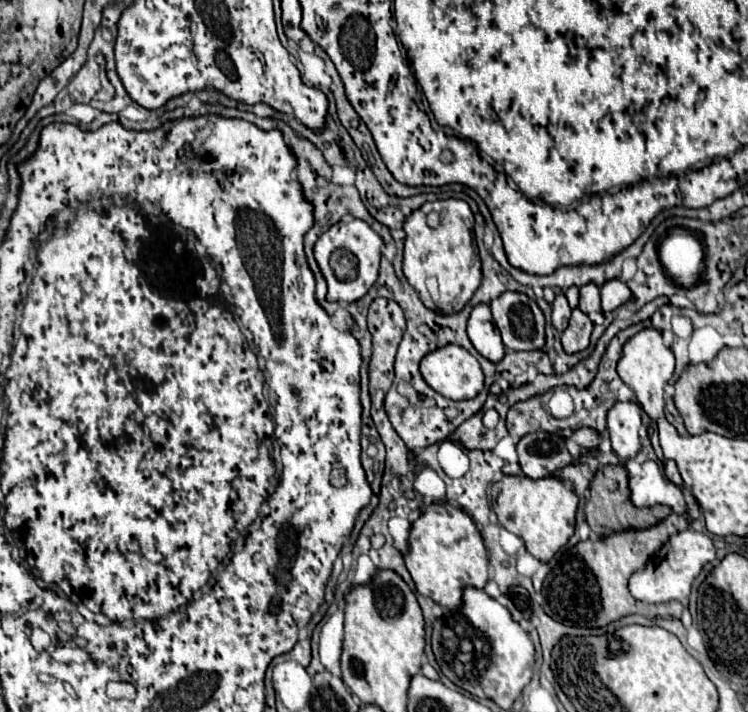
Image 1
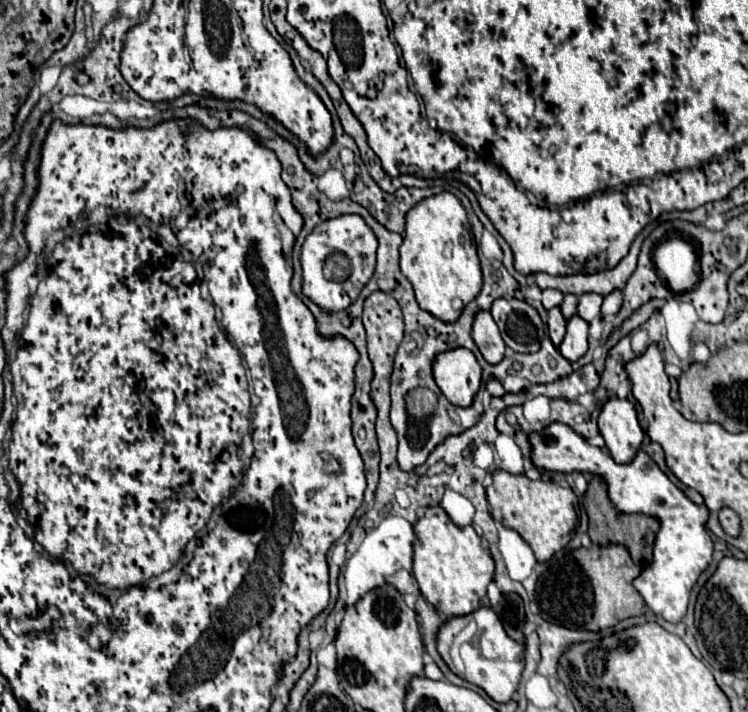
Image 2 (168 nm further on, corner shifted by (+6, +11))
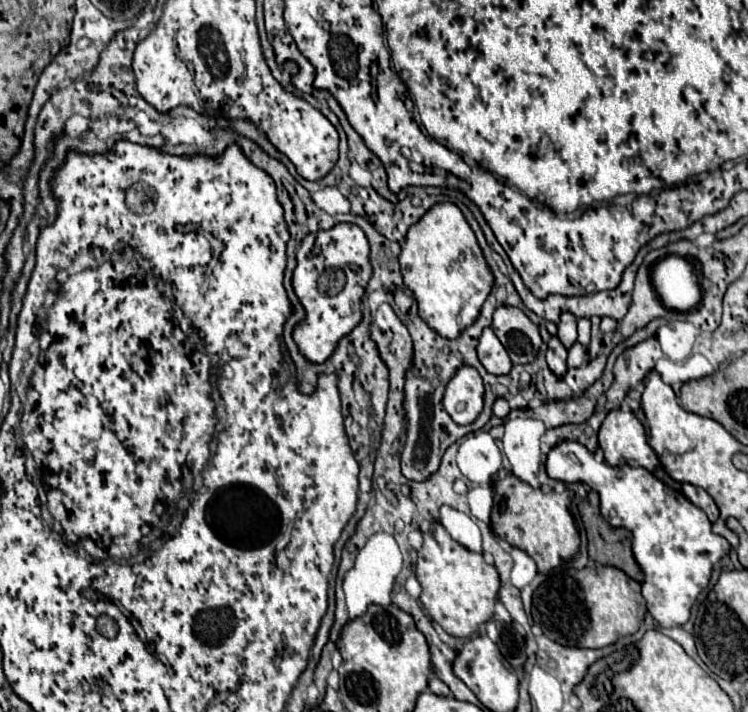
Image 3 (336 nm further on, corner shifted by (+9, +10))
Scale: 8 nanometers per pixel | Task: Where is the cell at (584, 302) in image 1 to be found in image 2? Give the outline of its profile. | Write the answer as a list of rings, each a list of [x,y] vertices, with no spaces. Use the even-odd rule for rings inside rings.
[[[583,294],[579,298],[579,308],[577,308],[577,314],[585,320],[585,322],[591,322],[599,310],[601,310],[601,302],[603,298],[599,294]]]

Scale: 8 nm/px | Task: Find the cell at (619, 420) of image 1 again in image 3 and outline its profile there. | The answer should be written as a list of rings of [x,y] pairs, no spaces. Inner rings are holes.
[[[612,409],[600,425],[598,443],[604,459],[614,467],[632,465],[654,471],[660,465],[654,449],[648,445],[644,425],[632,411]]]

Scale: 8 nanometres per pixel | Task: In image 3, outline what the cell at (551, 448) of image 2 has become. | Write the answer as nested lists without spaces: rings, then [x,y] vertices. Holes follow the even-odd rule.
[[[562,441],[554,445],[546,459],[546,473],[550,479],[558,479],[564,483],[588,483],[594,491],[600,495],[600,511],[606,517],[606,521],[612,527],[626,527],[632,531],[632,551],[636,561],[640,563],[644,571],[644,583],[642,583],[642,595],[646,599],[646,607],[650,615],[660,623],[660,627],[676,627],[684,625],[690,617],[690,607],[696,601],[698,593],[708,585],[712,567],[716,561],[722,559],[730,551],[730,545],[724,537],[712,533],[712,523],[706,517],[702,509],[698,509],[694,503],[690,503],[684,493],[670,489],[660,479],[656,479],[648,469],[644,467],[612,467],[606,461],[596,461],[594,455],[578,441]]]

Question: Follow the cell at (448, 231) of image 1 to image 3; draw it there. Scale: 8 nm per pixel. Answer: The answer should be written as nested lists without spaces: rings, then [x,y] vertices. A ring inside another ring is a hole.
[[[448,201],[432,205],[408,229],[406,245],[400,253],[400,269],[404,285],[416,297],[418,315],[448,339],[458,337],[458,333],[478,317],[494,283],[468,221],[462,211]]]

